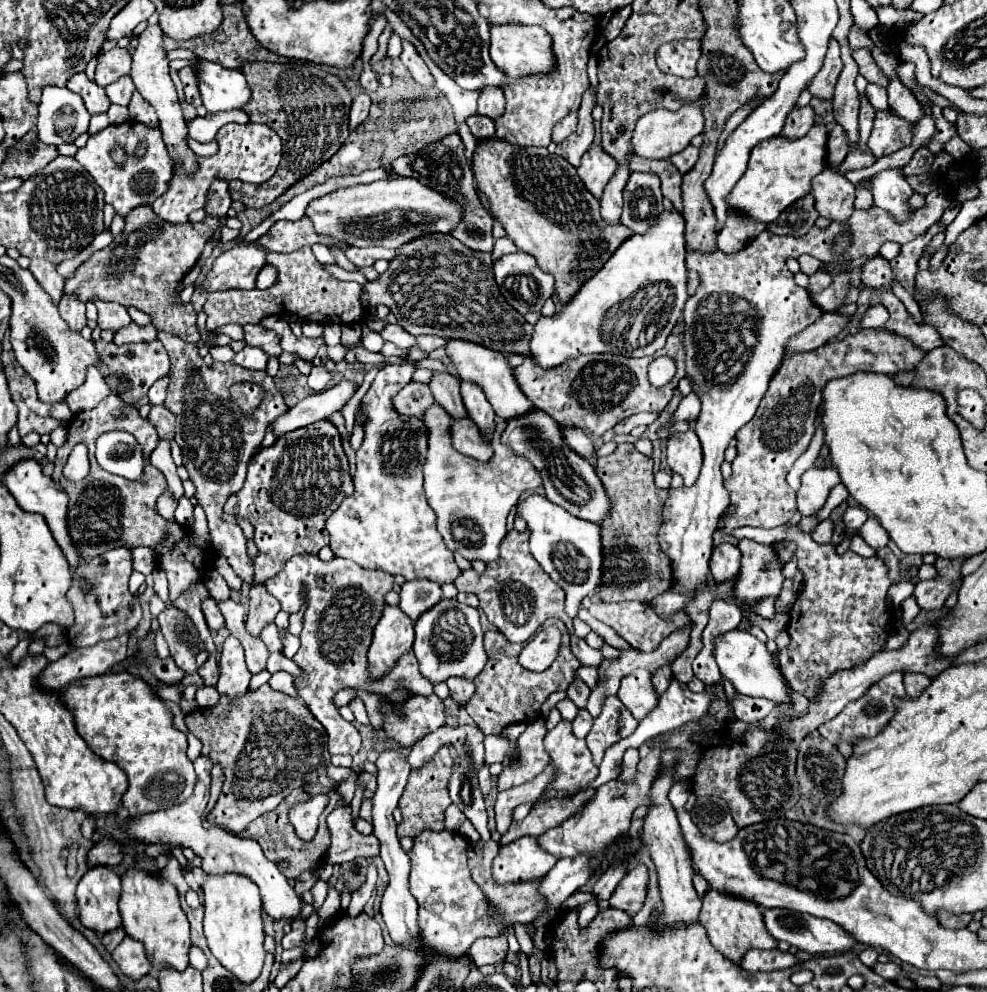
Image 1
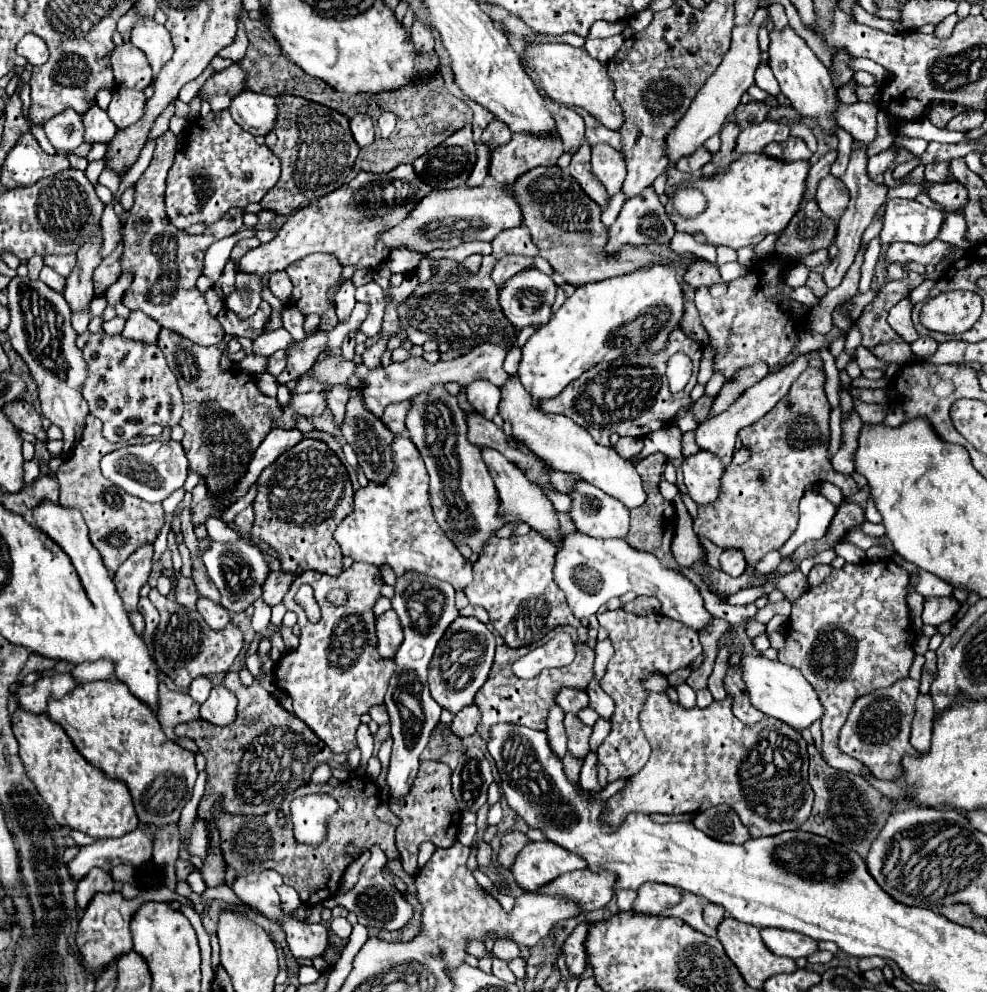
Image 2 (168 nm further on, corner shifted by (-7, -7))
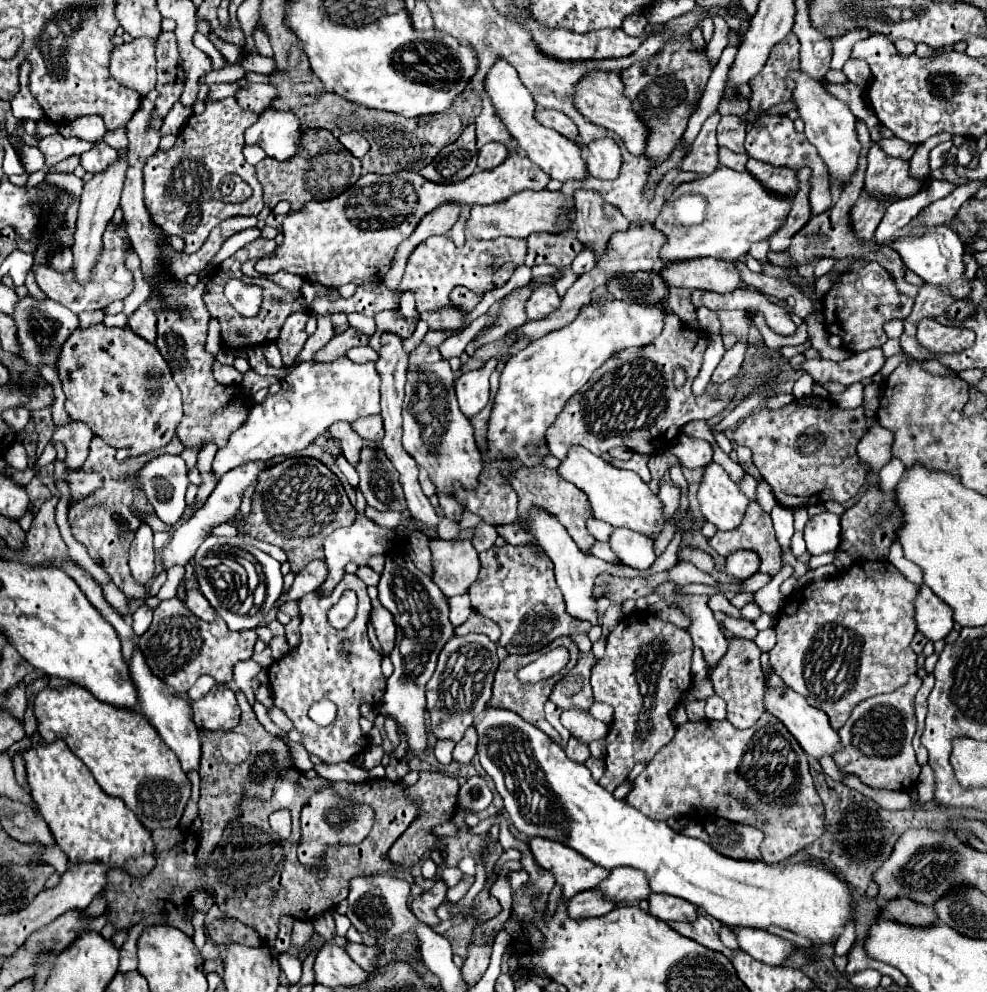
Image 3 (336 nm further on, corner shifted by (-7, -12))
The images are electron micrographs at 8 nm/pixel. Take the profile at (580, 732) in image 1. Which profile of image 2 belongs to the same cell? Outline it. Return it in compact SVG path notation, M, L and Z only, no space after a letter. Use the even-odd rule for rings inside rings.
M589 752L584 758L584 763L580 771L579 785L582 789L590 792L600 792L605 787L601 787L597 779L597 754Z

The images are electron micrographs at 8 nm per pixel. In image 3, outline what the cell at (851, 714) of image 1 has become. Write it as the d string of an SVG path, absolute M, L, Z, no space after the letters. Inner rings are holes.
M913 673L909 681L893 693L877 695L861 701L847 723L837 731L843 749L833 755L837 767L845 773L855 773L873 789L905 791L917 783L921 765L917 763L911 739L915 735L915 709L913 699L921 687L921 677Z

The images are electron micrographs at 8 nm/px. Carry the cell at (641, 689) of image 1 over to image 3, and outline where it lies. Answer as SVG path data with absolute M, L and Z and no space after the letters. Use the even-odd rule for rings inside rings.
M763 713L761 719L757 721L757 725L753 725L751 729L735 729L727 719L725 721L711 721L711 719L703 719L703 721L687 721L683 725L677 727L677 733L675 737L671 739L671 743L661 749L651 761L649 765L645 767L645 771L633 781L633 789L631 793L625 797L625 801L635 807L637 811L641 811L643 815L655 819L655 821L669 821L671 817L695 817L695 819L701 819L703 815L707 819L711 817L725 817L729 821L737 821L737 823L743 823L743 825L751 825L751 827L757 827L759 831L763 831L765 839L761 843L761 859L765 859L767 863L779 863L791 855L795 855L799 849L803 849L807 843L813 843L815 839L821 837L821 831L823 831L823 805L821 805L821 799L815 791L815 785L813 785L813 779L809 775L809 763L807 763L807 755L805 751L801 751L801 745L793 739L793 735L789 735L787 727L779 721L779 719L773 719L773 715L769 713ZM753 739L755 739L755 761L749 761L749 751L751 751L751 745L753 745Z

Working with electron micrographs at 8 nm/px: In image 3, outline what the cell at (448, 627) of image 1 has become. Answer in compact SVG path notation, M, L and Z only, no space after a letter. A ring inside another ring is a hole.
M483 633L453 635L437 661L437 669L427 683L427 711L429 729L437 739L459 741L473 719L485 709L491 697L493 675L497 669L497 647Z

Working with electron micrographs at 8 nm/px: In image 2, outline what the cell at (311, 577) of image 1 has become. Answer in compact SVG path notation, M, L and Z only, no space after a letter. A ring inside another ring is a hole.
M355 562L337 578L307 570L293 582L291 590L283 598L287 610L293 610L299 616L297 624L301 628L301 642L275 664L273 678L277 688L293 700L295 716L305 722L333 754L349 752L357 746L355 730L361 724L361 714L369 712L375 704L383 704L389 678L395 672L394 660L381 658L377 652L373 606L381 596L381 584L375 582L375 576L379 576L379 568L363 562ZM301 584L309 584L315 592L315 600L321 608L321 620L317 624L311 624L303 608L295 602ZM333 588L349 590L351 596L345 606L329 604L327 592Z

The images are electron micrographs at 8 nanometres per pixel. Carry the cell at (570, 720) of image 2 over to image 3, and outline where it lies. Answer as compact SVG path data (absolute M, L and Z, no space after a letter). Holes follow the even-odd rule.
M567 709L567 711L563 711L561 723L581 743L591 743L593 739L601 739L609 731L605 727L605 723L593 719L589 713L585 713L581 709Z

